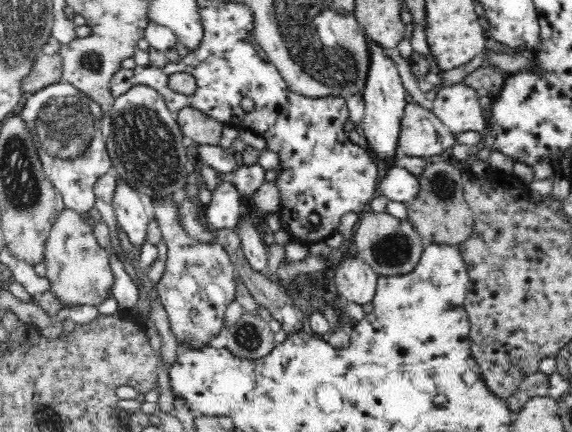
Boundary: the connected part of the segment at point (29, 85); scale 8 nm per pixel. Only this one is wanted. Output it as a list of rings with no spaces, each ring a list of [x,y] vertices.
[[[59,52],[53,55],[40,53],[33,63],[31,73],[23,80],[19,80],[21,92],[37,92],[40,88],[62,80],[63,63]]]

